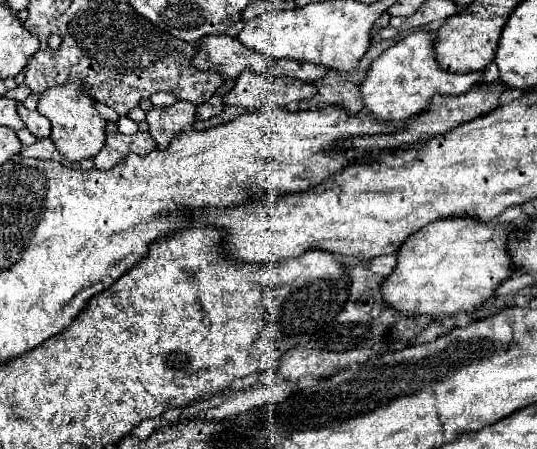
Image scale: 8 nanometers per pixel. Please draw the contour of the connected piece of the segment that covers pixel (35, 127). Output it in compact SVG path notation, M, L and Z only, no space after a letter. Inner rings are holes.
M18 103L18 115L32 135L36 135L38 139L50 137L50 121L44 115L40 115L38 111L28 111L22 103Z

